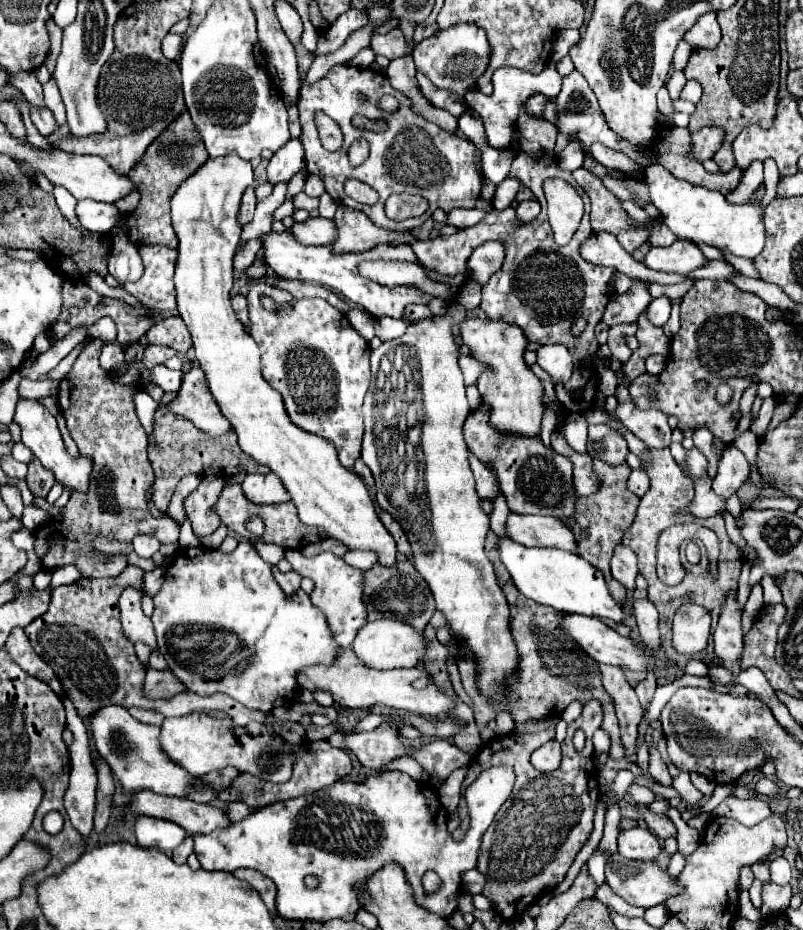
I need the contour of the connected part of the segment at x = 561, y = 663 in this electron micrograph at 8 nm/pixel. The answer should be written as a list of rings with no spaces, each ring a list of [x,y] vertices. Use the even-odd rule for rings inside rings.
[[[490,532],[486,538],[486,550],[488,558],[494,564],[496,576],[500,586],[504,588],[506,600],[512,606],[510,608],[510,630],[512,636],[518,644],[518,656],[520,656],[520,670],[518,670],[518,684],[514,686],[512,698],[510,698],[510,712],[516,722],[526,722],[526,720],[536,720],[536,718],[546,718],[546,716],[556,716],[562,714],[564,708],[572,700],[580,700],[582,704],[590,698],[600,700],[602,710],[604,710],[604,720],[602,729],[611,738],[609,757],[612,760],[622,760],[624,758],[624,744],[620,738],[618,730],[618,718],[612,706],[612,698],[608,698],[608,692],[604,690],[600,682],[600,672],[598,664],[592,662],[574,642],[560,630],[560,614],[548,606],[542,606],[538,602],[532,602],[530,598],[524,598],[516,586],[512,584],[512,578],[508,578],[508,572],[504,566],[500,566],[500,558],[496,558],[496,534]],[[518,696],[518,702],[514,700]]]

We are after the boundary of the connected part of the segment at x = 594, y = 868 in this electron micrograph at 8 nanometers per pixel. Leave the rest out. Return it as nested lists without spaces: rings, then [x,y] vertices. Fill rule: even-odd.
[[[596,854],[596,856],[588,858],[588,862],[586,862],[588,874],[594,878],[594,882],[598,886],[604,884],[604,864],[606,864],[606,856],[604,854]]]

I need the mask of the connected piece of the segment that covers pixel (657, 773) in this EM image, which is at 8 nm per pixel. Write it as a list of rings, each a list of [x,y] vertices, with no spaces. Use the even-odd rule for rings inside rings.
[[[650,750],[650,774],[654,776],[654,780],[662,786],[672,786],[672,776],[664,764],[664,760],[660,758],[658,750]]]

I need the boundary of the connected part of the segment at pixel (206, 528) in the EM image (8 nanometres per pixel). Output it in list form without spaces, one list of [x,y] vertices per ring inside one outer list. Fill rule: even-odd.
[[[206,476],[202,478],[200,486],[184,500],[186,518],[190,520],[194,534],[200,538],[210,536],[216,530],[216,526],[220,526],[220,518],[216,518],[214,504],[222,486],[224,486],[222,478]]]

